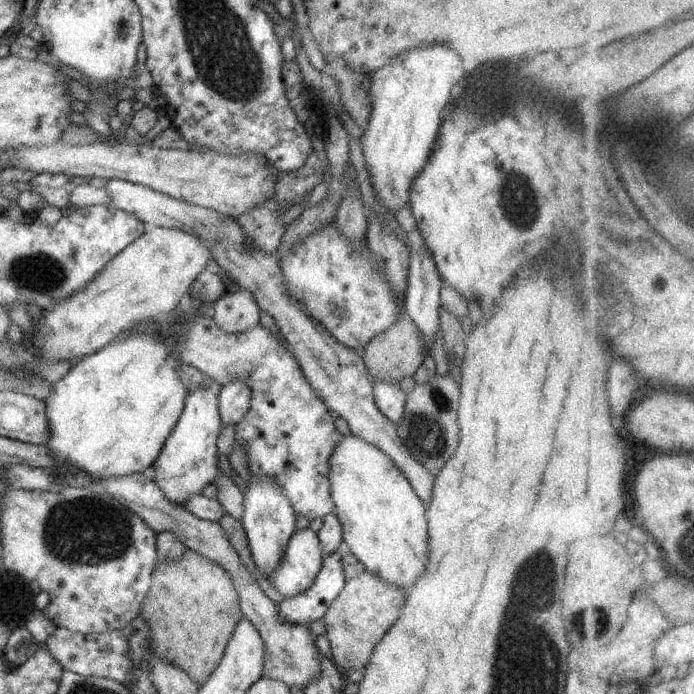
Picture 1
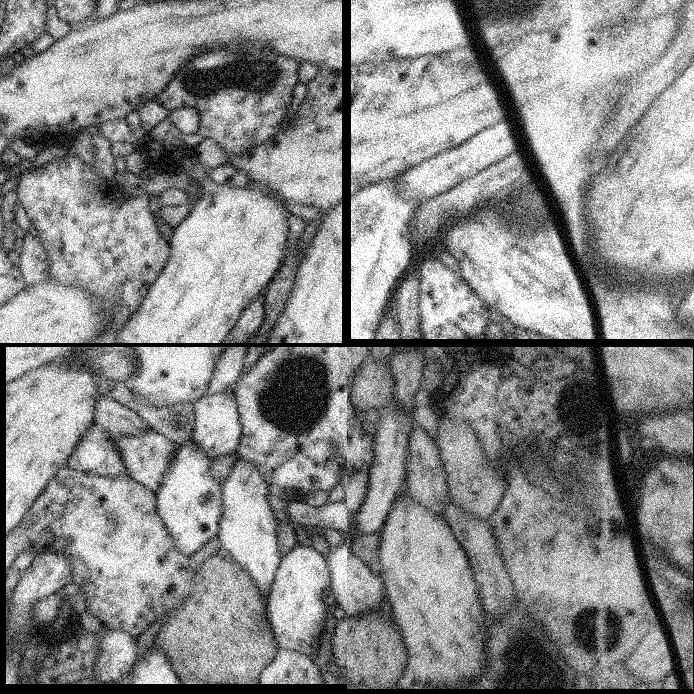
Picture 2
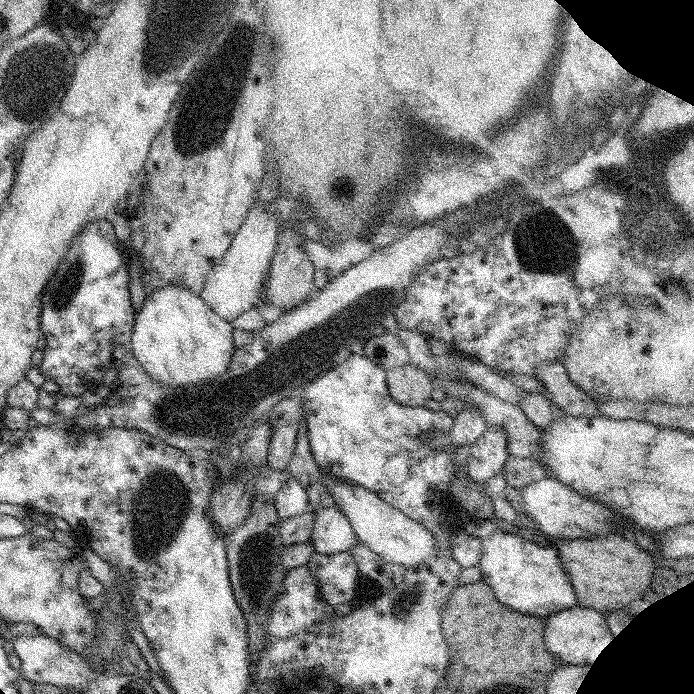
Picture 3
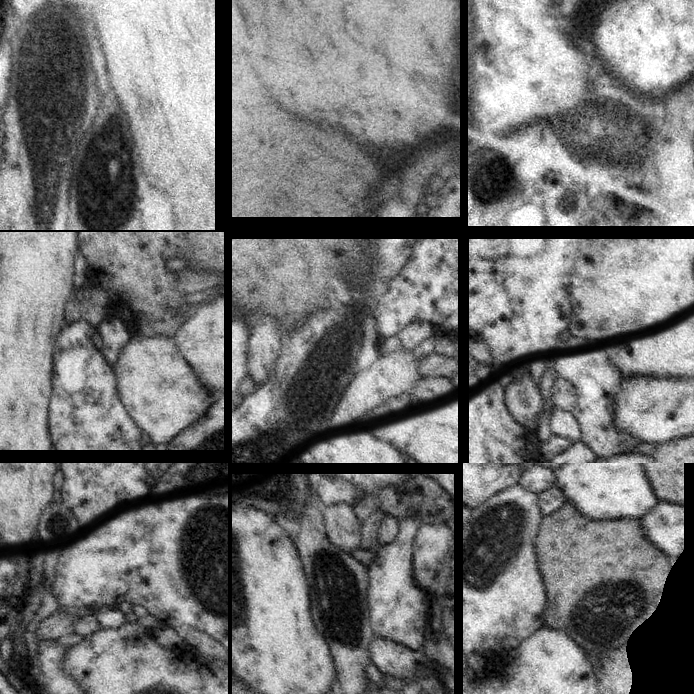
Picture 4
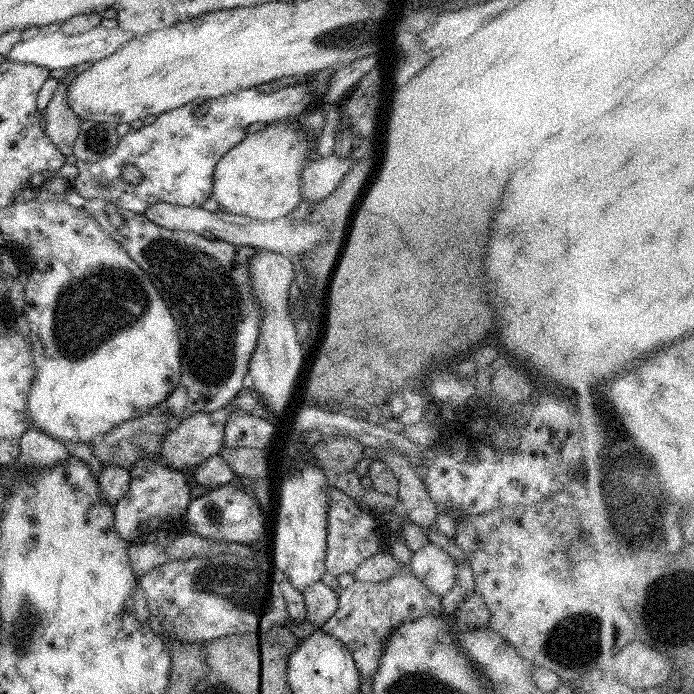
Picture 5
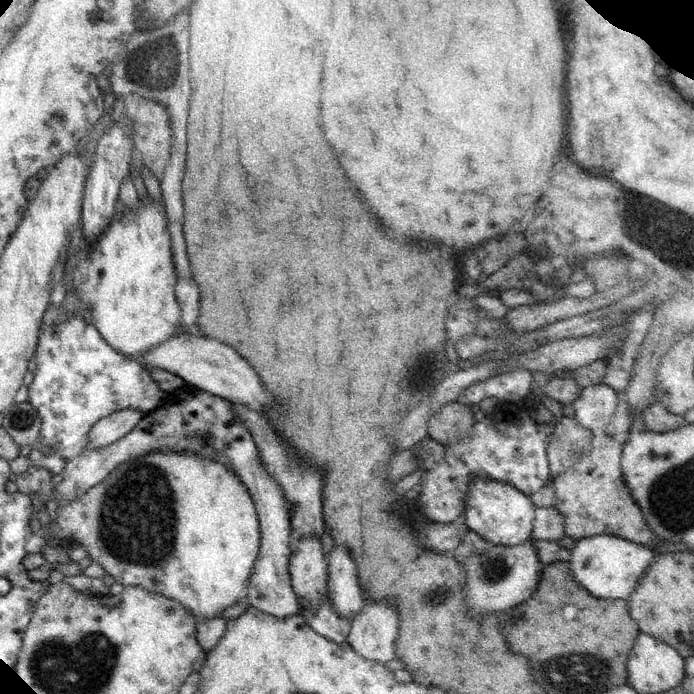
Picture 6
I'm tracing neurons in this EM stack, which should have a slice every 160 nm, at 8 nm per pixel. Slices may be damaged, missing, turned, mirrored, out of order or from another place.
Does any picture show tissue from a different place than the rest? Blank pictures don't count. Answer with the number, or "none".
none

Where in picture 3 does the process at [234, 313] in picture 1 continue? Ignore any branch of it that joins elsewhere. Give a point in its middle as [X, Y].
[293, 500]

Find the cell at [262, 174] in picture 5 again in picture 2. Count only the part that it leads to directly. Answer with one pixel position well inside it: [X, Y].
[229, 249]

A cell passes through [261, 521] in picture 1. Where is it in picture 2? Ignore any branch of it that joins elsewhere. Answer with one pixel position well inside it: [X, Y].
[296, 609]

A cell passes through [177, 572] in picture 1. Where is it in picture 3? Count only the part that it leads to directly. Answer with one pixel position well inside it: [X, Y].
[514, 690]

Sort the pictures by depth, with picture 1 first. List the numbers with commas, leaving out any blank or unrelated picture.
1, 2, 3, 4, 5, 6

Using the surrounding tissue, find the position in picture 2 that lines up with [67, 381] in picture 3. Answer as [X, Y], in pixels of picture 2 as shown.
[140, 151]

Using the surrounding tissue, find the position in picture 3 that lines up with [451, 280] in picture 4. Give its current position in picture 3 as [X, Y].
[477, 305]

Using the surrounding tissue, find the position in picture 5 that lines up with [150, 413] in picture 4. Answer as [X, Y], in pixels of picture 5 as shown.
[224, 199]

